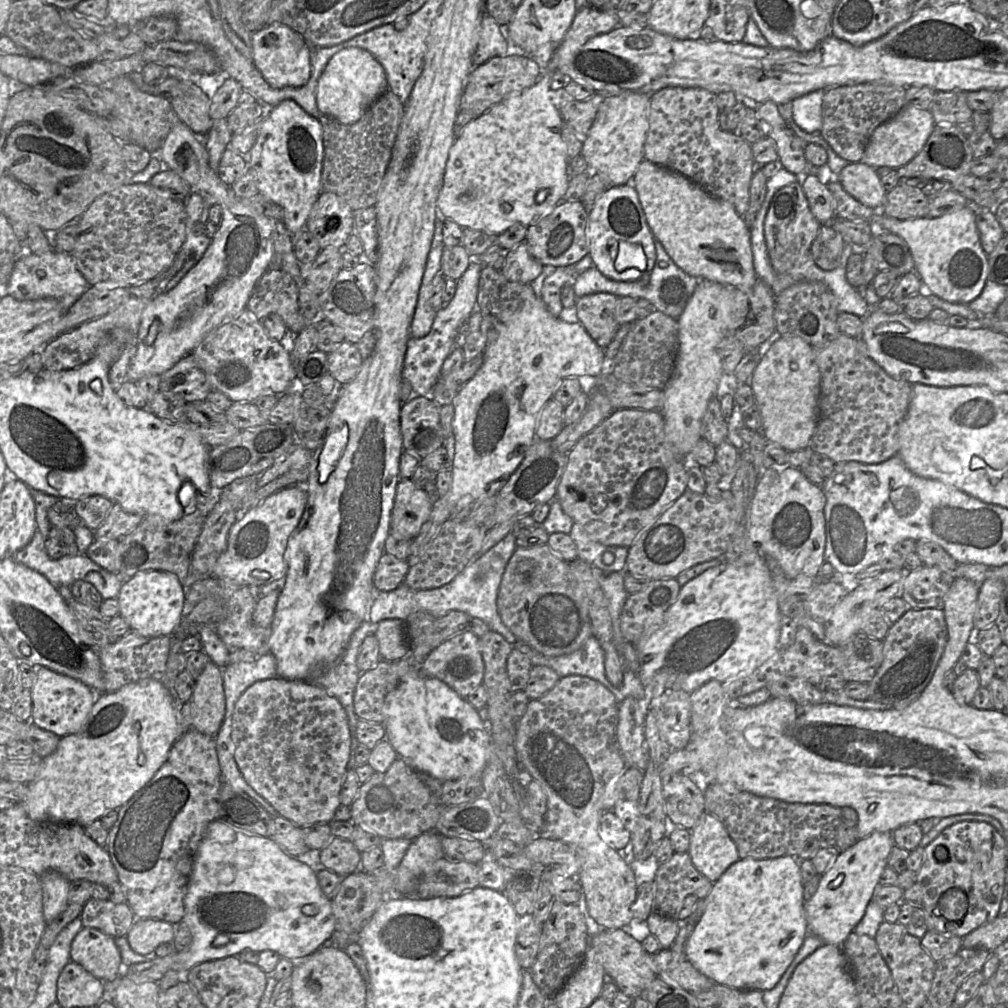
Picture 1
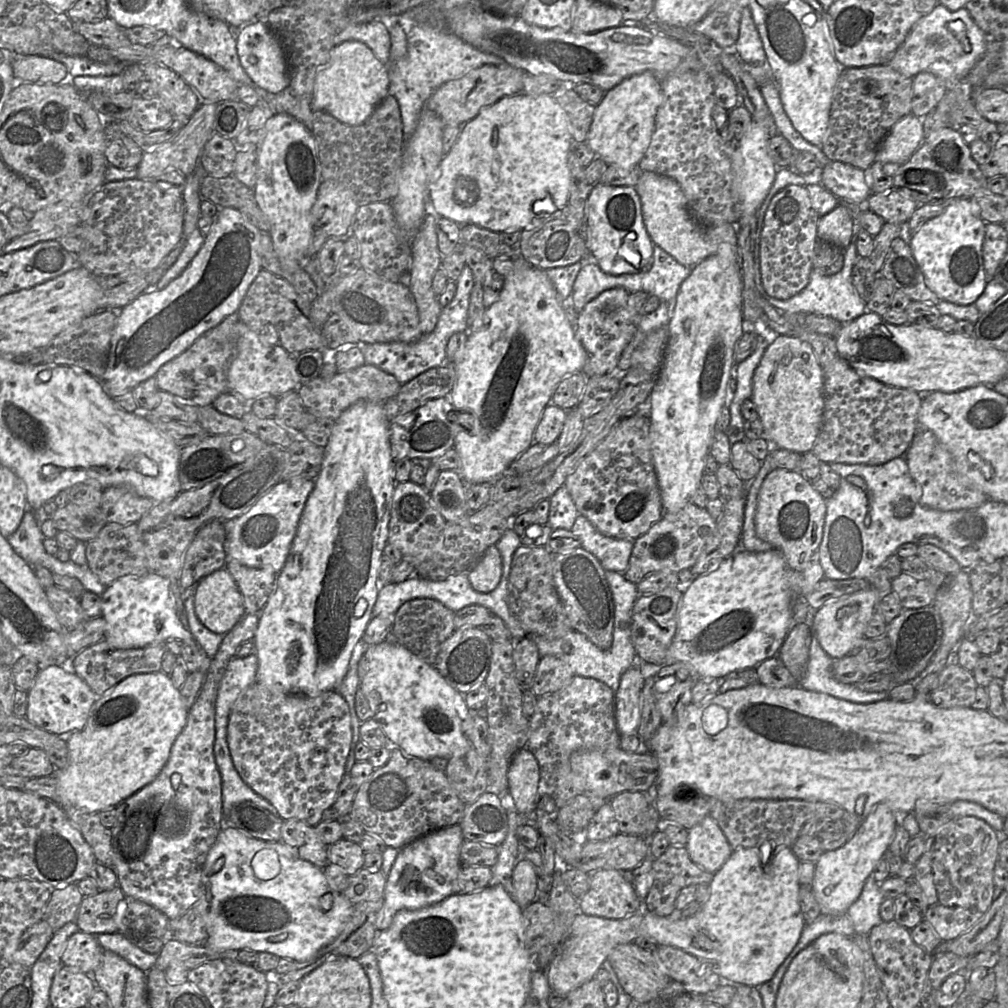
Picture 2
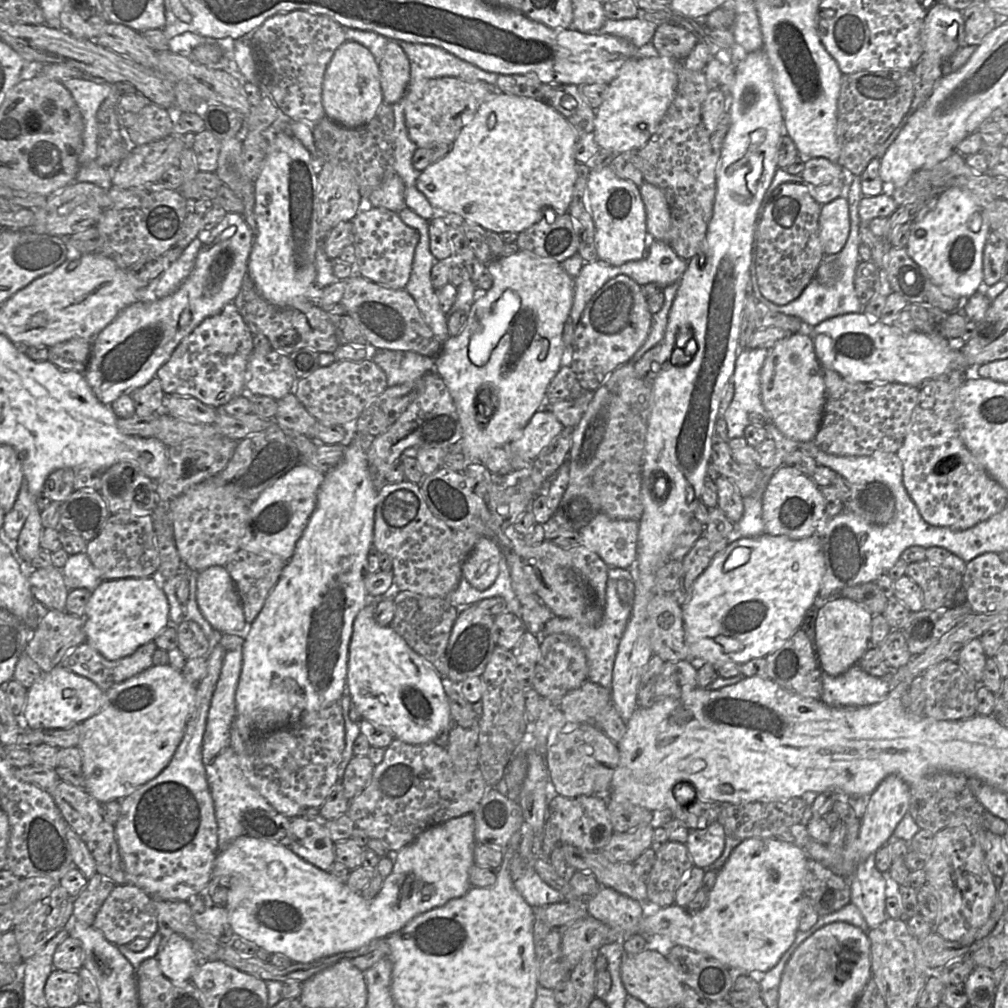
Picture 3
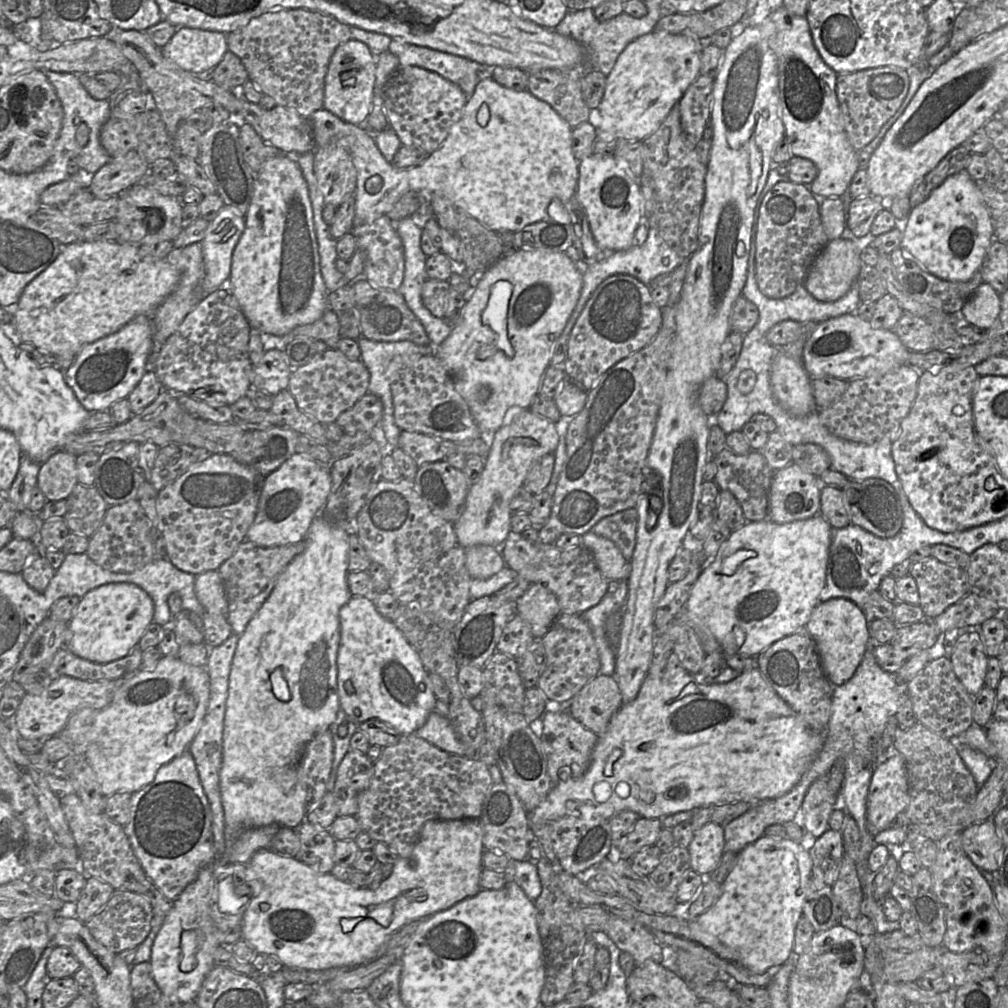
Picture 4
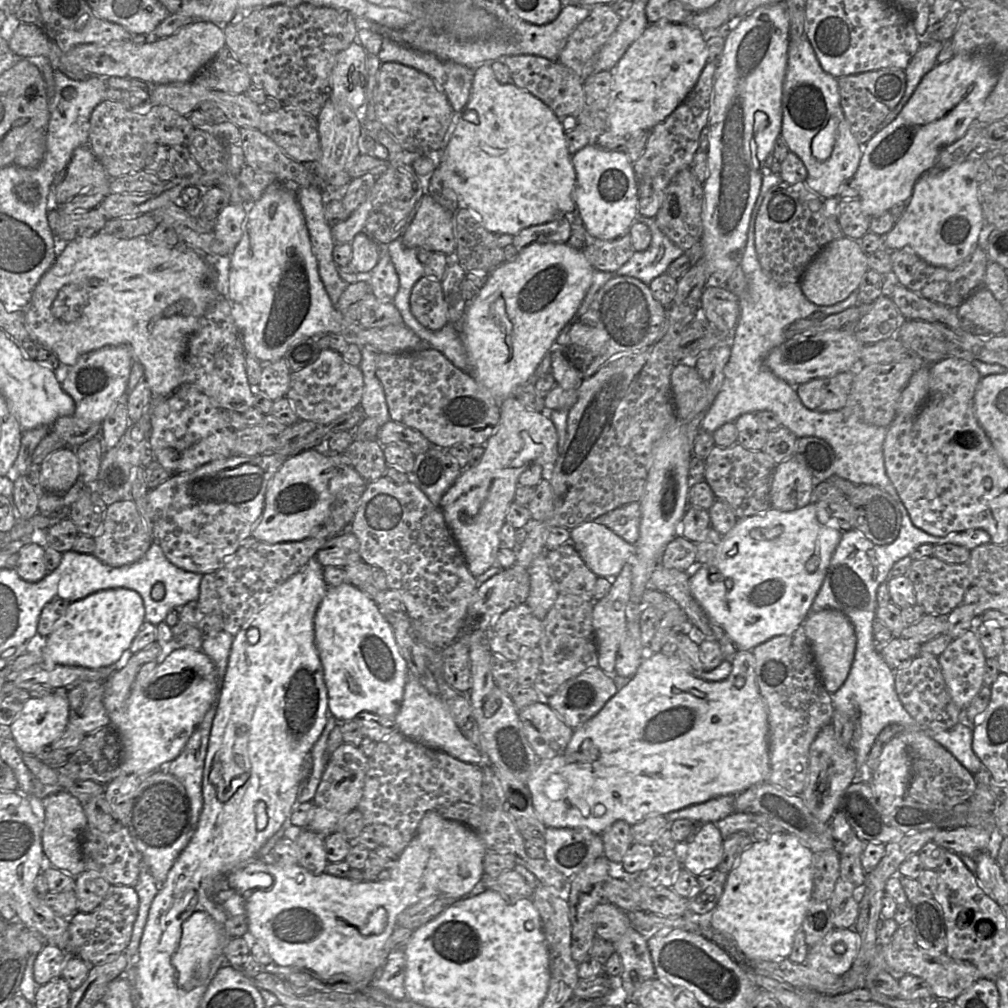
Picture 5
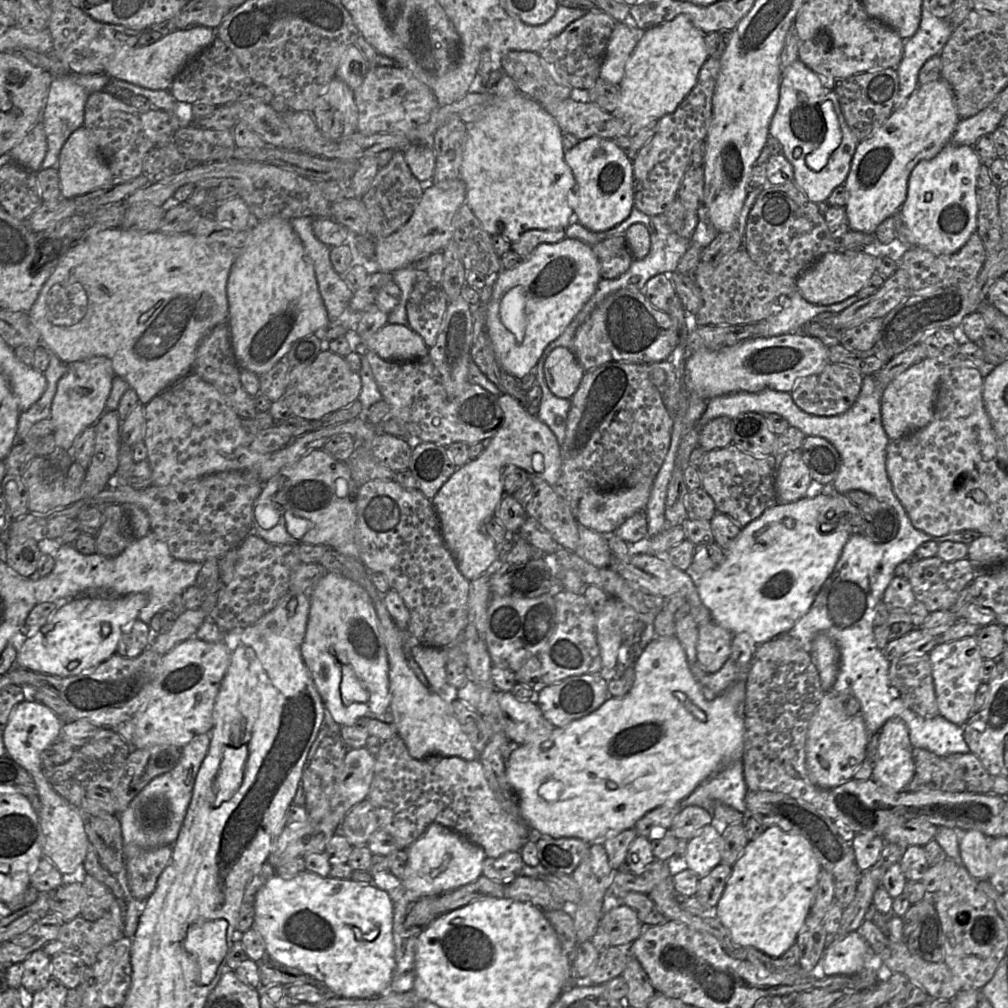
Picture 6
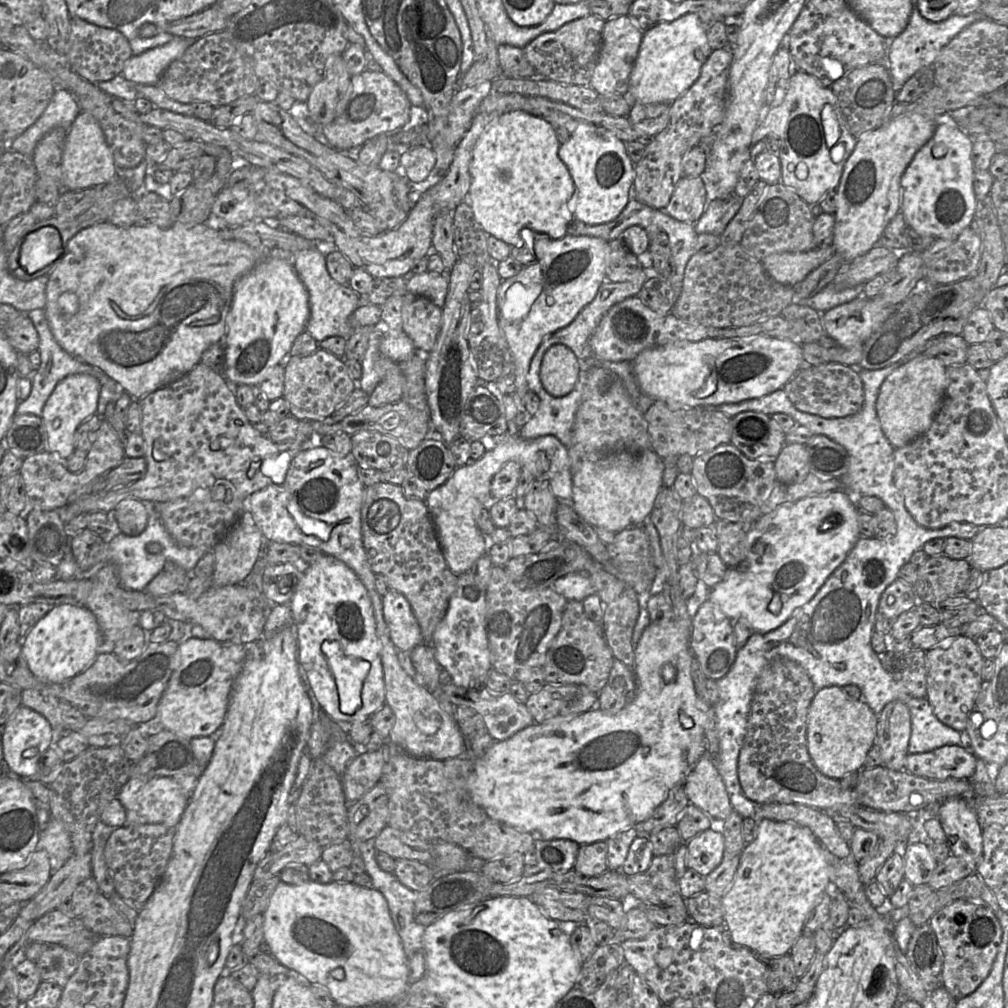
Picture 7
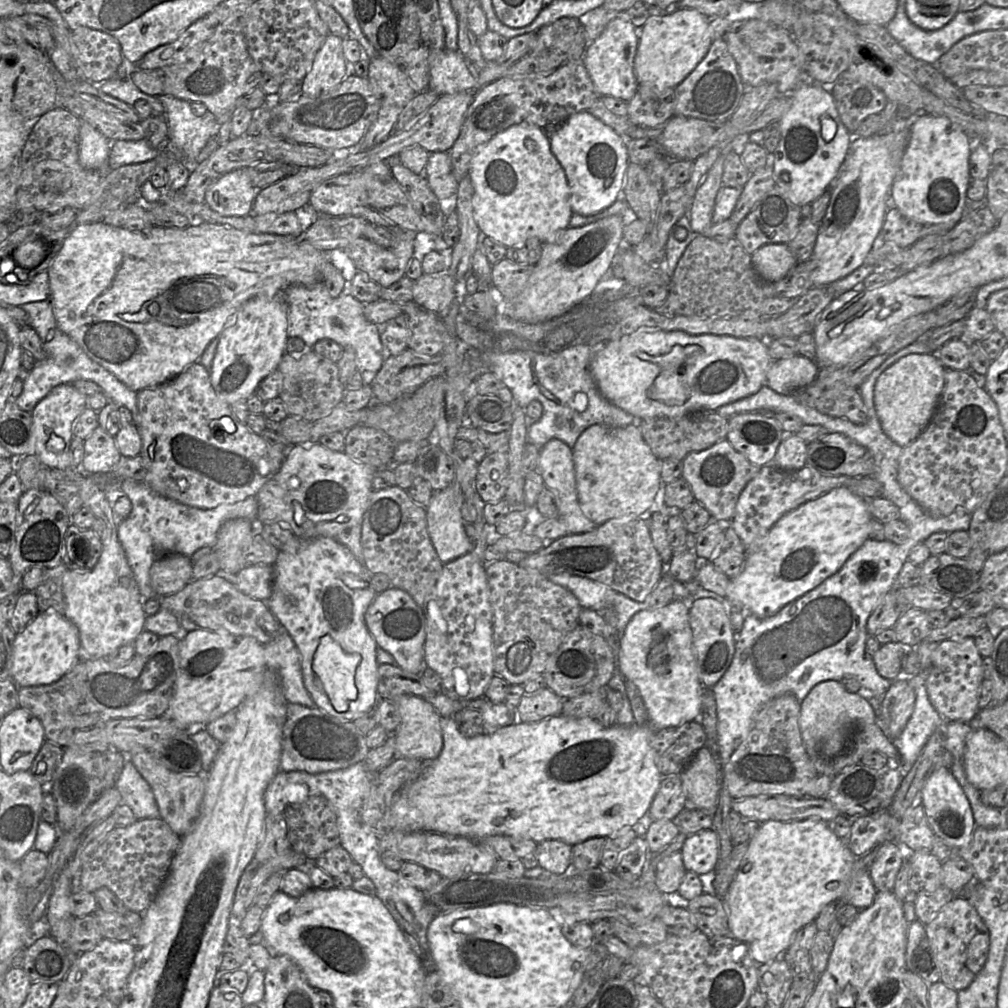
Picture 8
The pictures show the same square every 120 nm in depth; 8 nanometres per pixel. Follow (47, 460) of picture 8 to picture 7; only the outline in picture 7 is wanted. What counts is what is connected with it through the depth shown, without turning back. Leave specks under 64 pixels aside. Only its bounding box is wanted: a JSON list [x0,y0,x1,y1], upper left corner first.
[40,374,100,461]

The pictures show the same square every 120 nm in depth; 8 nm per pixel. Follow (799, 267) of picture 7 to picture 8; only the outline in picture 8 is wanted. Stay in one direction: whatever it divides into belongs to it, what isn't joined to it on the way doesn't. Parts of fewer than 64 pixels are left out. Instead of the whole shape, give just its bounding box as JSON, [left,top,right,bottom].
[751,244,798,282]

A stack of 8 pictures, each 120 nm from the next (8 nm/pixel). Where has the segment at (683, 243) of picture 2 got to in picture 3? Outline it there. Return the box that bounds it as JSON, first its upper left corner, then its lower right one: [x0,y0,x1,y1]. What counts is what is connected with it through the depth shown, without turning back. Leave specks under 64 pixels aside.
[639,181,671,241]

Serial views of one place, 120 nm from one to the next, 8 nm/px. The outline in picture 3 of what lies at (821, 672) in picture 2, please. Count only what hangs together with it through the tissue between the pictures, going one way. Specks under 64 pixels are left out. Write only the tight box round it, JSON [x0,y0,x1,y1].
[821,664,890,707]

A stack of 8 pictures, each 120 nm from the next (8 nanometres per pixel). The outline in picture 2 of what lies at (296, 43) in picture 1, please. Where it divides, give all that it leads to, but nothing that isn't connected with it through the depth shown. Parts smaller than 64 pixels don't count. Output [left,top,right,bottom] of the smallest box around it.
[235,21,290,93]

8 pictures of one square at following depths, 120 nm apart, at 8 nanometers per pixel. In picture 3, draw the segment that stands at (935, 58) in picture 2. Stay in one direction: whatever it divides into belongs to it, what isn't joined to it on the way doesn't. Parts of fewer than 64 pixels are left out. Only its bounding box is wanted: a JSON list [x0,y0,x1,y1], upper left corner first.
[921,2,966,59]

